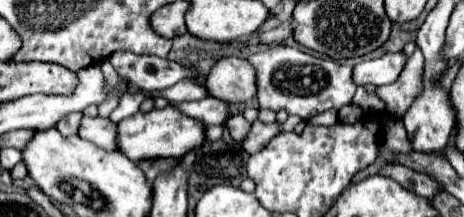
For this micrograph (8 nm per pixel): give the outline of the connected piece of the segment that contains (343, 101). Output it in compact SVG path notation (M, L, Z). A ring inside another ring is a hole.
M274 47L256 55L248 61L256 69L258 81L258 103L264 109L286 109L290 115L308 119L316 113L328 109L340 109L348 105L356 93L356 83L352 79L352 67L334 63L330 59L318 59L302 53L296 47Z

